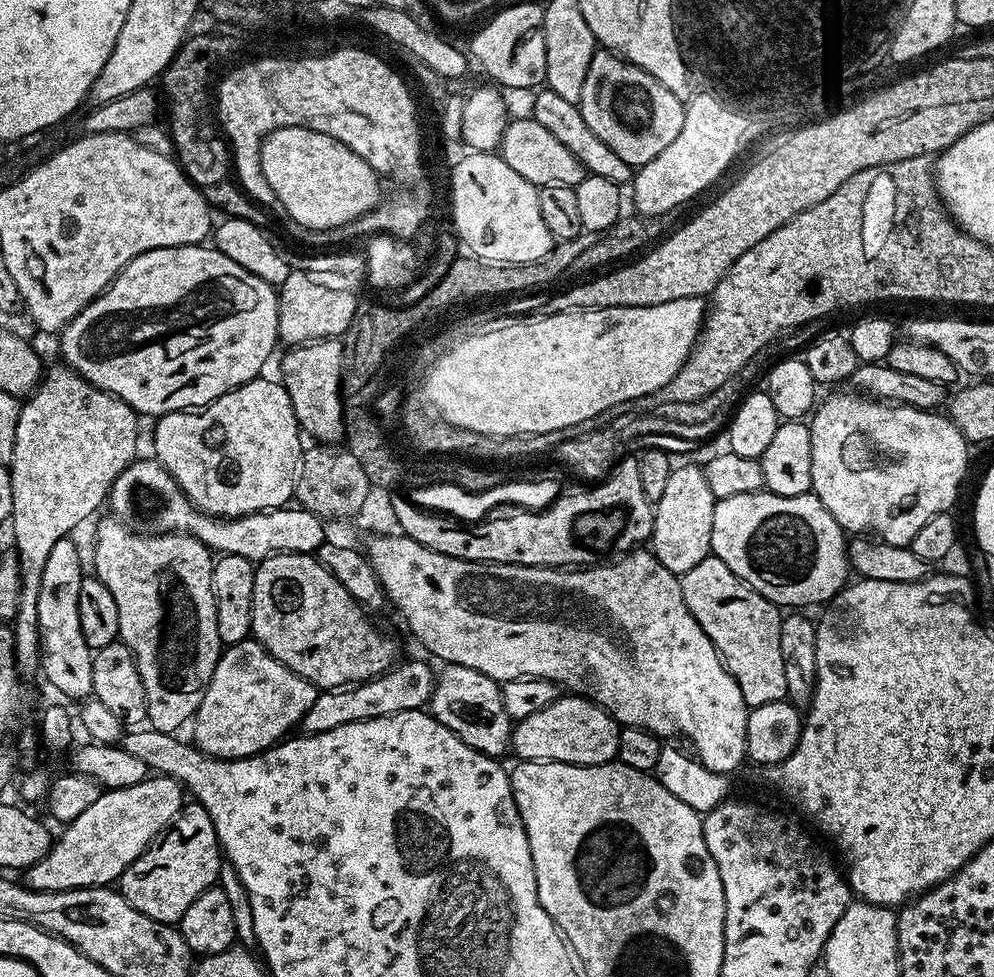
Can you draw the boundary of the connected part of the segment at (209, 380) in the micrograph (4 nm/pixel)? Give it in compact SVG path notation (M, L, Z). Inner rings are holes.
M187 244L177 248L159 248L138 254L119 274L112 279L108 289L98 298L94 298L79 314L59 333L60 352L63 363L81 376L86 382L98 386L111 396L122 398L141 417L159 418L171 412L186 412L199 410L207 404L213 404L219 396L242 386L246 382L257 379L264 368L264 363L272 356L272 351L278 348L278 292L273 285L267 284L262 278L250 274L250 270L242 270L238 262L226 258L215 246L204 244Z

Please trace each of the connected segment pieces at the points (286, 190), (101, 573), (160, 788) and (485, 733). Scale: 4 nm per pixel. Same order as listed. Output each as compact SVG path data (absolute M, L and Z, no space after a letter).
M279 128L265 136L261 146L260 169L279 207L284 207L292 215L292 224L335 226L352 223L359 216L366 215L382 199L381 177L366 161L349 151L346 145L334 142L329 136L317 135L308 128Z
M111 514L105 516L99 521L97 526L97 552L94 554L94 575L97 580L102 581L106 586L106 590L110 590L110 594L114 594L114 603L118 606L119 639L131 650L136 658L138 674L142 678L142 686L146 694L147 723L155 732L176 734L179 733L178 730L184 723L187 725L193 719L199 706L202 705L203 695L206 694L207 687L221 656L222 645L218 638L218 618L216 617L214 590L212 589L214 553L211 548L208 548L202 542L198 542L198 538L189 536L186 532L167 532L157 536L145 536L143 532L133 532L127 524L122 523L115 516Z
M163 774L149 775L142 782L125 788L109 788L101 791L98 802L78 818L63 825L61 836L55 837L52 849L38 862L23 869L22 883L25 888L33 888L39 892L65 892L75 888L98 888L112 886L120 879L120 875L147 850L153 838L164 831L166 825L179 814L186 803L186 792L179 780Z
M445 663L441 668L444 669L436 672L436 685L430 701L432 716L462 738L466 746L493 758L503 757L503 752L509 751L512 742L514 722L510 714L506 714L501 685L494 678L482 674L482 670L470 666Z

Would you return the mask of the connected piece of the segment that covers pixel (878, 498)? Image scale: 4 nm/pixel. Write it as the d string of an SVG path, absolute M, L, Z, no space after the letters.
M848 392L842 393L841 396L832 396L829 400L823 401L821 399L818 407L811 413L812 492L820 499L822 506L826 506L826 510L830 510L830 514L834 514L834 518L840 524L840 527L849 533L875 533L886 544L902 546L903 548L909 547L914 538L914 534L918 534L918 530L922 530L922 526L926 526L926 522L930 522L930 518L934 518L934 514L942 514L953 507L951 504L955 502L956 495L960 492L960 483L963 482L964 475L968 472L969 441L965 440L964 435L958 430L958 426L954 426L954 422L948 419L947 415L941 414L939 411L912 408L910 405L889 403L879 399L873 399L871 396L865 394Z

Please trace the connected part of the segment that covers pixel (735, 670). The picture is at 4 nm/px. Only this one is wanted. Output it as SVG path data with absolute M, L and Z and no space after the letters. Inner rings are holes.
M708 555L694 570L680 576L682 598L686 598L686 606L690 614L706 630L710 642L720 654L720 659L728 668L728 673L738 682L742 696L746 698L749 709L766 706L766 702L778 702L788 695L786 669L782 667L782 646L780 645L780 622L782 612L762 594L758 594L749 584L743 584L726 566L726 562L717 556Z

